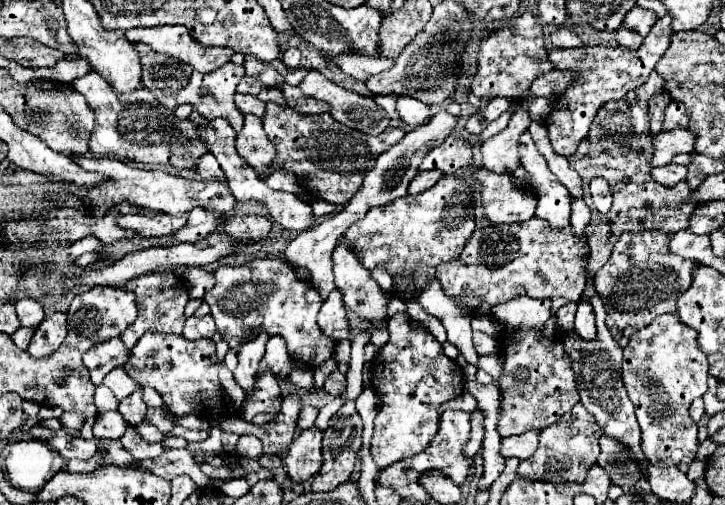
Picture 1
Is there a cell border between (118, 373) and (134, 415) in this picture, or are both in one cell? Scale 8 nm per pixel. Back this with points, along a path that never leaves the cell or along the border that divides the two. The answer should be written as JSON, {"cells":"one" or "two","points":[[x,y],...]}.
{"cells":"two","points":[[120,401],[124,400],[125,398],[127,398],[127,396],[130,396],[131,394],[133,394],[133,392],[136,392],[138,389],[142,389]]}

